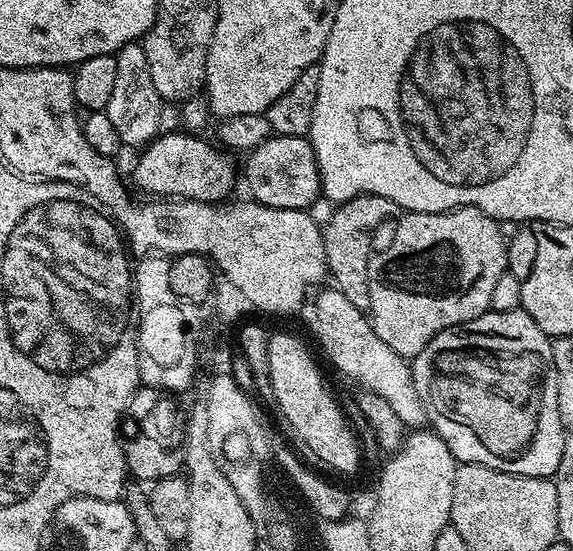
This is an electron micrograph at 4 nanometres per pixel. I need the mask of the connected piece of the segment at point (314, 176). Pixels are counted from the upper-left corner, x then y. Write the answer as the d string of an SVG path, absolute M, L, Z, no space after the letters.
M272 135L265 139L256 149L246 154L247 162L241 165L241 177L247 180L247 189L250 200L259 202L265 207L291 208L310 210L314 201L321 196L319 184L319 168L317 167L317 155L313 151L310 140L307 137L280 137Z

